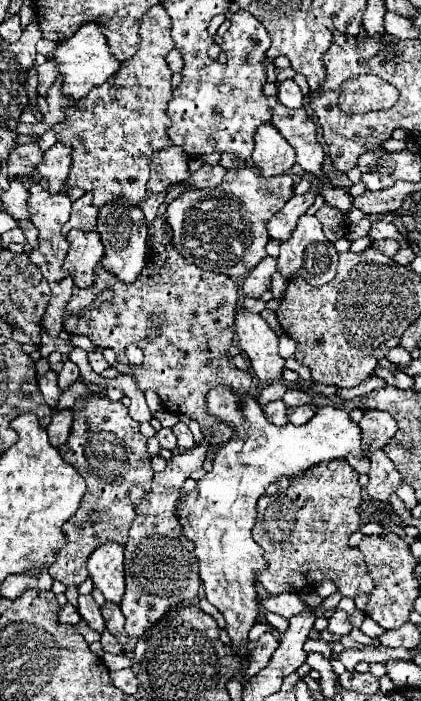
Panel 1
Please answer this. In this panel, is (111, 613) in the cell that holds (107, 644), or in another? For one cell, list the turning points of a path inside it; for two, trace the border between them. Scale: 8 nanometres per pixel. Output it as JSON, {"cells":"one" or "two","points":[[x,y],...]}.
{"cells":"two","points":[[105,629],[108,629],[108,632],[111,632],[114,636],[116,636],[118,642],[120,642],[120,644],[123,646],[123,649]]}

